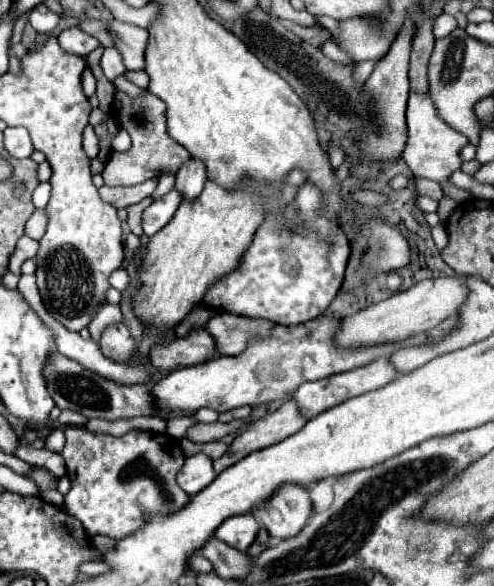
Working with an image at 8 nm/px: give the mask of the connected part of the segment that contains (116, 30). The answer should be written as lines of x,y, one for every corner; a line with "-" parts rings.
116,18
106,20
108,34
114,40
114,48
122,54
126,70
144,70
144,48
148,32
140,26
120,22

